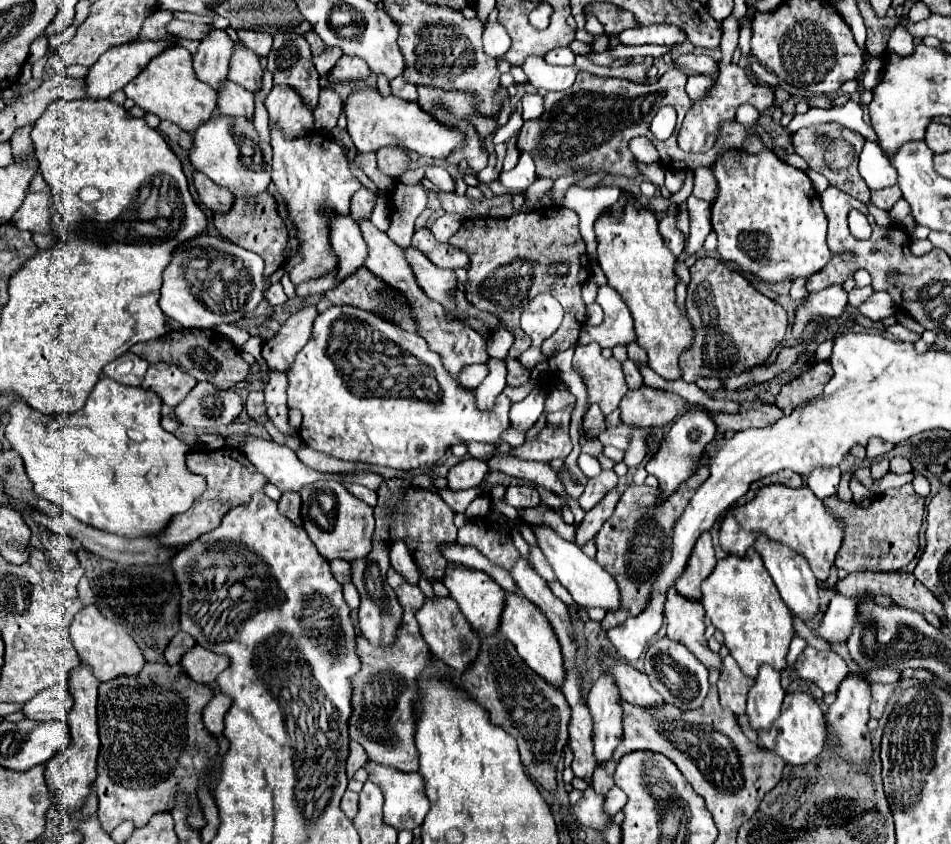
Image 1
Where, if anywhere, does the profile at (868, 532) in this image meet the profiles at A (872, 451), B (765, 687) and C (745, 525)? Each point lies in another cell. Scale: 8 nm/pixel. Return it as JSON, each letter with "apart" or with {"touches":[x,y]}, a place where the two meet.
{"A":"apart","B":"apart","C":{"touches":[840,525]}}

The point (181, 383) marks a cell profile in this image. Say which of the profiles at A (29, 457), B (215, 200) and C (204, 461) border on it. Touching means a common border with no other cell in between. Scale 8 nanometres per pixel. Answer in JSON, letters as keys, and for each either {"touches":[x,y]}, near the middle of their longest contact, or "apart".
{"A":{"touches":[152,391]},"B":"apart","C":"apart"}

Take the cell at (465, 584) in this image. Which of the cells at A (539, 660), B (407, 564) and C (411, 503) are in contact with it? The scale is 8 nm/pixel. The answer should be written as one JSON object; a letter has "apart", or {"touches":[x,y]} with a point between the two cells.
{"A":{"touches":[501,610]},"B":"apart","C":{"touches":[444,570]}}

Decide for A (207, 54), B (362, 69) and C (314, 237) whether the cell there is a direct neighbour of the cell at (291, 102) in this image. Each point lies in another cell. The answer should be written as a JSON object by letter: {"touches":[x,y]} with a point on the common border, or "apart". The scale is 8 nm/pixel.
{"A":"apart","B":"apart","C":{"touches":[285,131]}}

